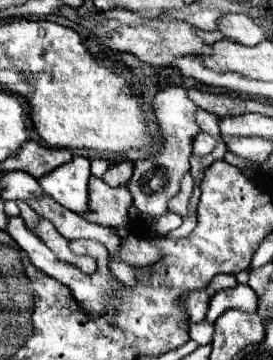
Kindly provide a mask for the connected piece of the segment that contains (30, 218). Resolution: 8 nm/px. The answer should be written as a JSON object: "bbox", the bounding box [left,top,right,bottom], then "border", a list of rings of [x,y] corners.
{"bbox":[17,202,37,232],"border":[[[17,202],[17,206],[19,206],[19,210],[21,210],[21,218],[25,220],[27,228],[33,232],[35,222],[37,222],[37,214],[35,214],[35,212],[29,208],[29,204],[27,204],[27,202]]]}

